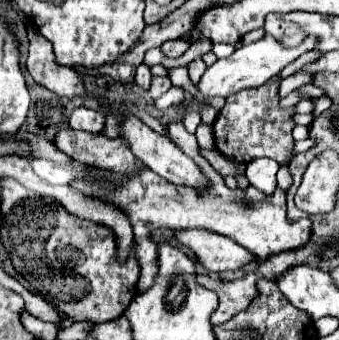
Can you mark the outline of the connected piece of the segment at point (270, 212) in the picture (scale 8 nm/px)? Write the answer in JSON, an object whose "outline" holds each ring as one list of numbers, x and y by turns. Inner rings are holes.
{"outline":[[181,121,171,123,167,131,169,131,169,139,199,165,199,169,207,177,205,187,197,189,197,187,187,187,187,185,173,185,147,167,141,167,135,175,123,175,123,173,115,173,107,169,91,169,91,175,101,177,101,181,73,181,71,183,73,189,115,205,131,221,131,227,135,231,135,241,137,241,137,259,141,265,141,277,137,281,139,293,145,293,157,279,157,273,159,273,157,246,152,241,151,233,161,227,165,229,193,229,193,227,207,229,207,231,233,239,235,243,239,243,241,247,245,247,247,251,263,259,275,253,287,251,287,249,295,249,297,245,307,241,311,233,311,221,309,219,299,219,295,223,287,221,285,191,275,189,275,193,265,195,253,185,249,185,247,189,241,189,241,187,229,189,223,177,215,173,209,161,199,153,199,143,195,135,187,133]]}

